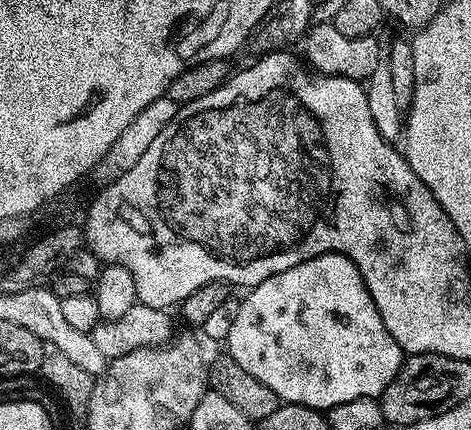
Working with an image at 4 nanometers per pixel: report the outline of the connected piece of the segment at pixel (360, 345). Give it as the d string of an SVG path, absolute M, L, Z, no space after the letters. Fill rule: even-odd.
M322 254L313 260L305 260L285 272L277 272L273 276L261 280L261 284L250 287L246 294L247 299L242 299L239 302L237 320L233 320L233 328L229 328L229 336L225 343L226 353L233 360L237 360L237 364L241 364L241 368L245 368L245 372L257 376L257 380L261 380L261 384L266 384L271 391L277 392L280 403L301 404L314 410L326 412L337 404L345 404L349 400L378 398L385 392L385 388L389 388L389 384L393 384L397 372L404 364L403 349L397 344L397 340L393 340L393 336L389 334L389 328L385 328L381 312L377 308L377 304L373 304L373 296L361 276L361 272L353 264L353 260L349 260L343 254Z

